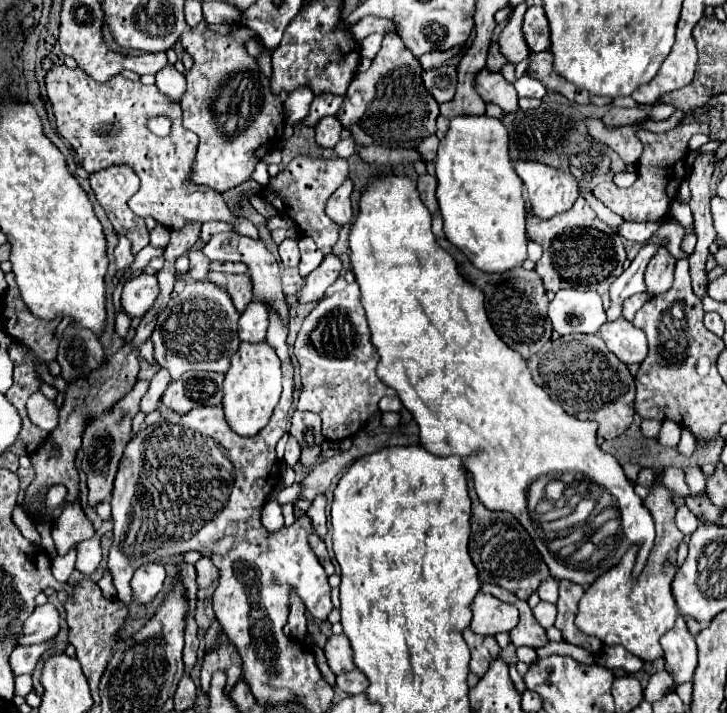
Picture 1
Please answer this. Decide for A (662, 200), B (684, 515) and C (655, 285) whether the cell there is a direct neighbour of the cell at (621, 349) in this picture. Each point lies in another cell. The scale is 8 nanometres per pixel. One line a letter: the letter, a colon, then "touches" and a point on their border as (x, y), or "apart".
A: apart
B: apart
C: apart

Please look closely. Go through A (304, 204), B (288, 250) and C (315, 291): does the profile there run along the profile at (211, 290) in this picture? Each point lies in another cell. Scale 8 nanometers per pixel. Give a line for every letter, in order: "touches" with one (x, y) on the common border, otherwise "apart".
A: apart
B: apart
C: apart

